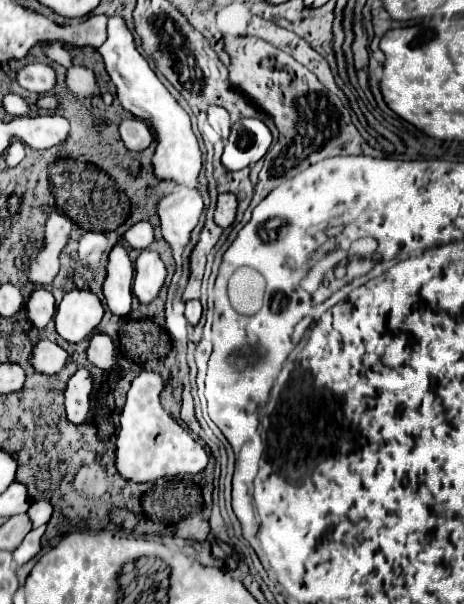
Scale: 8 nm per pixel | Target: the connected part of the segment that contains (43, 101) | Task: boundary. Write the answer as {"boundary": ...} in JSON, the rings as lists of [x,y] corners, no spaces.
{"boundary":[[[42,95],[36,101],[38,109],[46,109],[46,111],[56,111],[60,107],[60,99],[56,95]]]}

